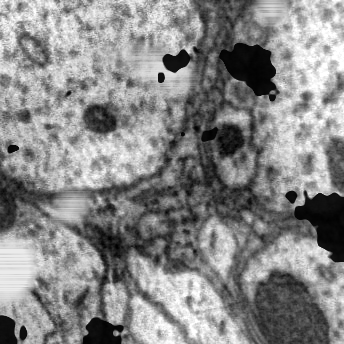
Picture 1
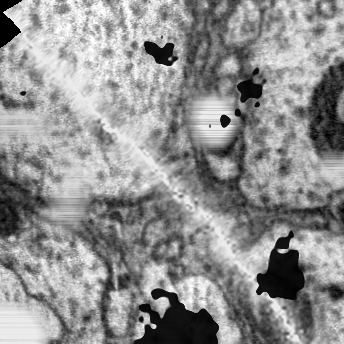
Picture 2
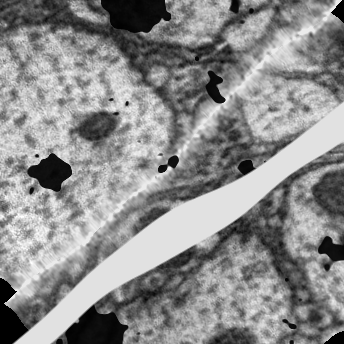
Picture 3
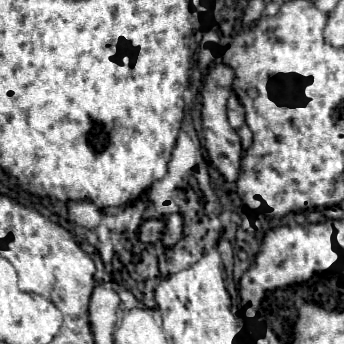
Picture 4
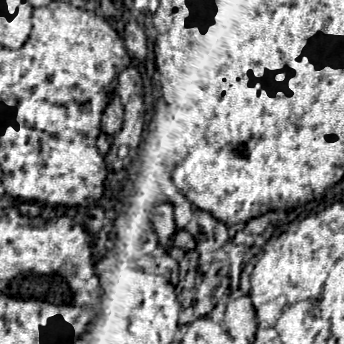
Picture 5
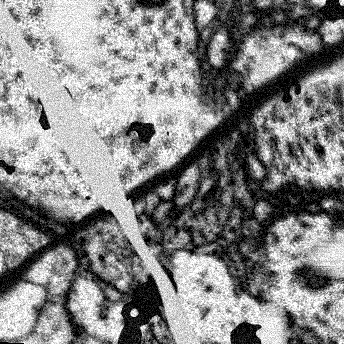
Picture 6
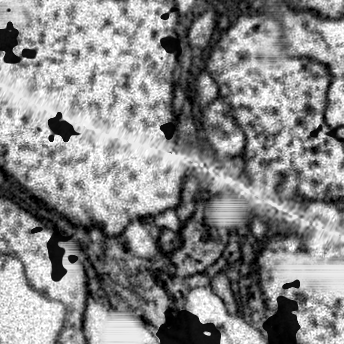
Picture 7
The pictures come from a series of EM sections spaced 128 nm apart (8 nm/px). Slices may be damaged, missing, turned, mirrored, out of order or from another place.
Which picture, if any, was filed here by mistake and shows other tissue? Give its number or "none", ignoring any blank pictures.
none

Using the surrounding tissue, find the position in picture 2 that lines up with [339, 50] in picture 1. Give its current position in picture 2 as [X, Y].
[333, 44]

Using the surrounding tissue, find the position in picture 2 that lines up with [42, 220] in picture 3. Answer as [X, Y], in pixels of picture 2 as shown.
[142, 26]

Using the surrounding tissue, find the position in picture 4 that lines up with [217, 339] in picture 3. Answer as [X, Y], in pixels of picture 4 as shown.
[322, 122]

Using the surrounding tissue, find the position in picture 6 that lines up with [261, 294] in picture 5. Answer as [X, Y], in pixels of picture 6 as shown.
[67, 274]

